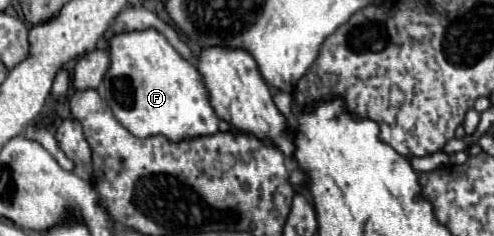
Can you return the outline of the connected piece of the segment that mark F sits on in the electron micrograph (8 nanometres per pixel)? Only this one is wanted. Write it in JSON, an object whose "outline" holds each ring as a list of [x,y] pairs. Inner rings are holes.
{"outline":[[[145,29],[145,31],[121,33],[121,35],[115,35],[109,41],[109,45],[111,45],[111,49],[109,49],[111,67],[101,85],[101,95],[113,109],[113,115],[117,117],[117,121],[121,121],[121,125],[125,125],[135,137],[163,135],[167,141],[179,143],[185,139],[217,133],[219,119],[211,107],[209,93],[207,93],[201,73],[197,71],[197,67],[193,63],[183,59],[159,31]]]}

